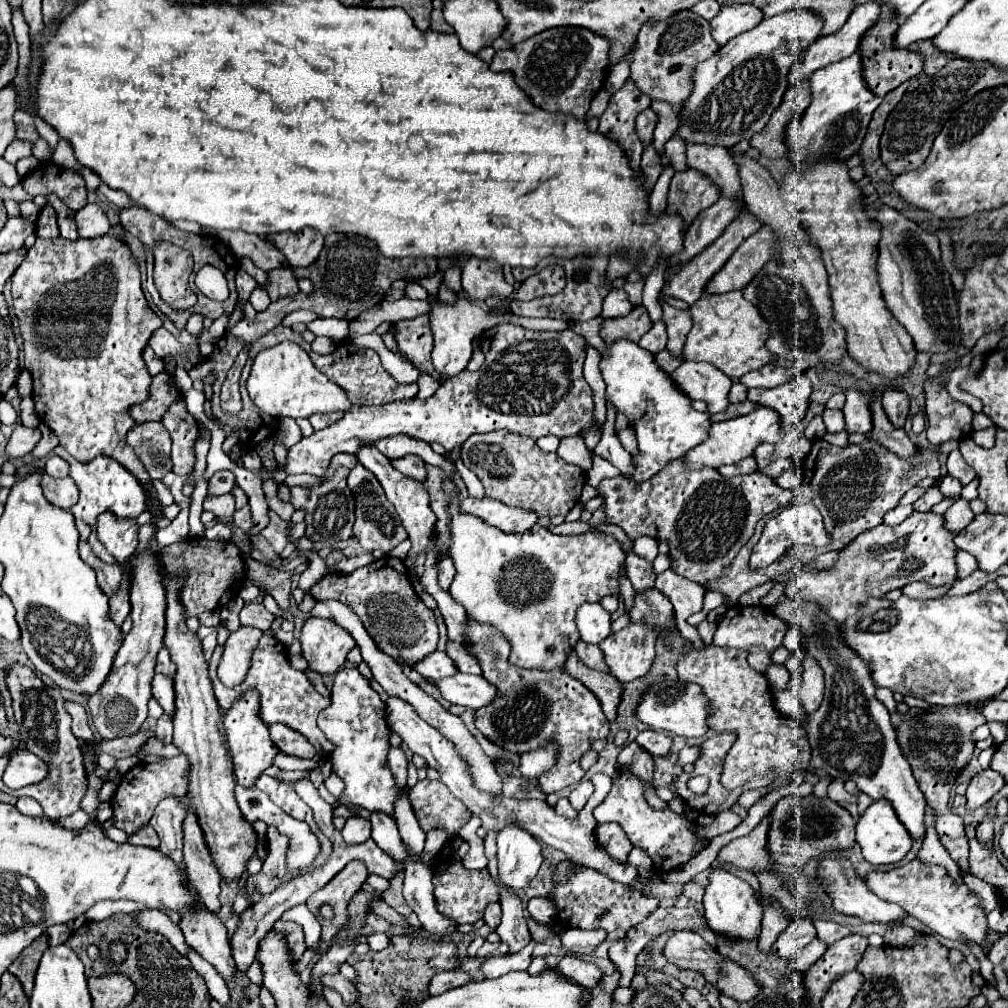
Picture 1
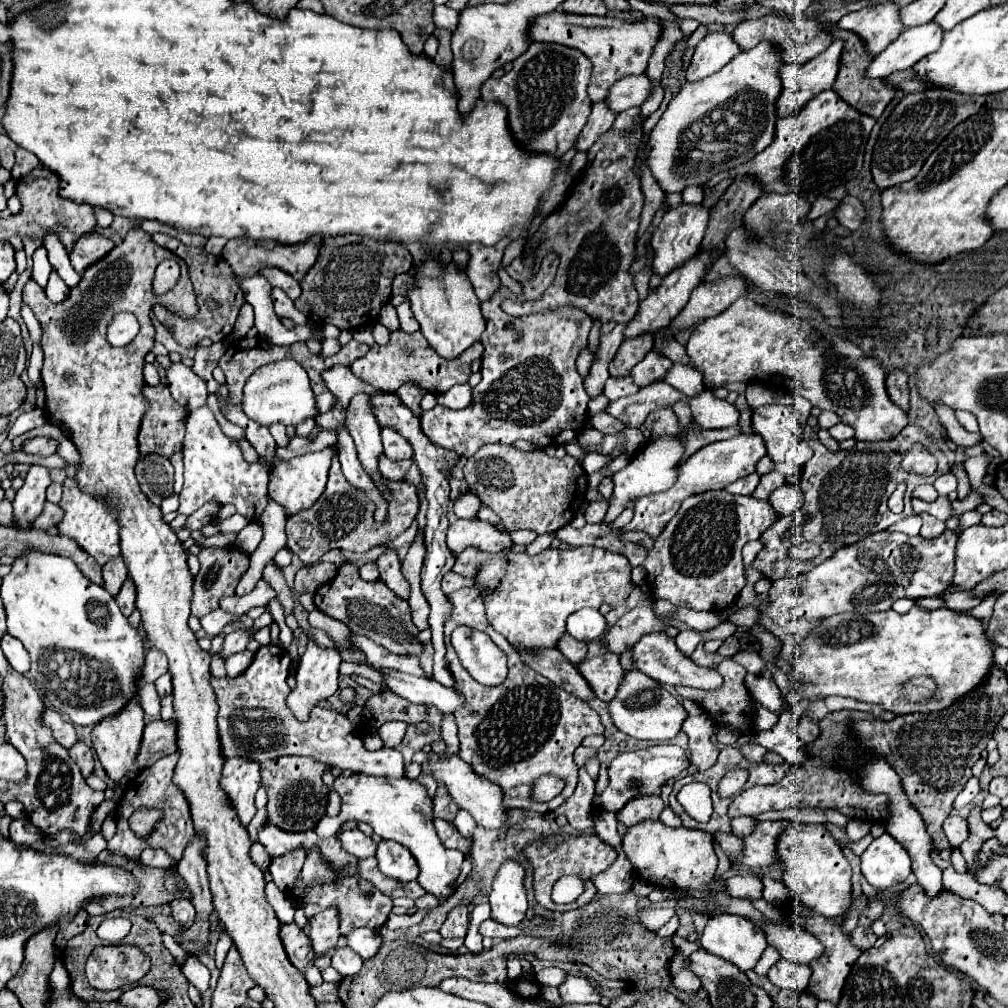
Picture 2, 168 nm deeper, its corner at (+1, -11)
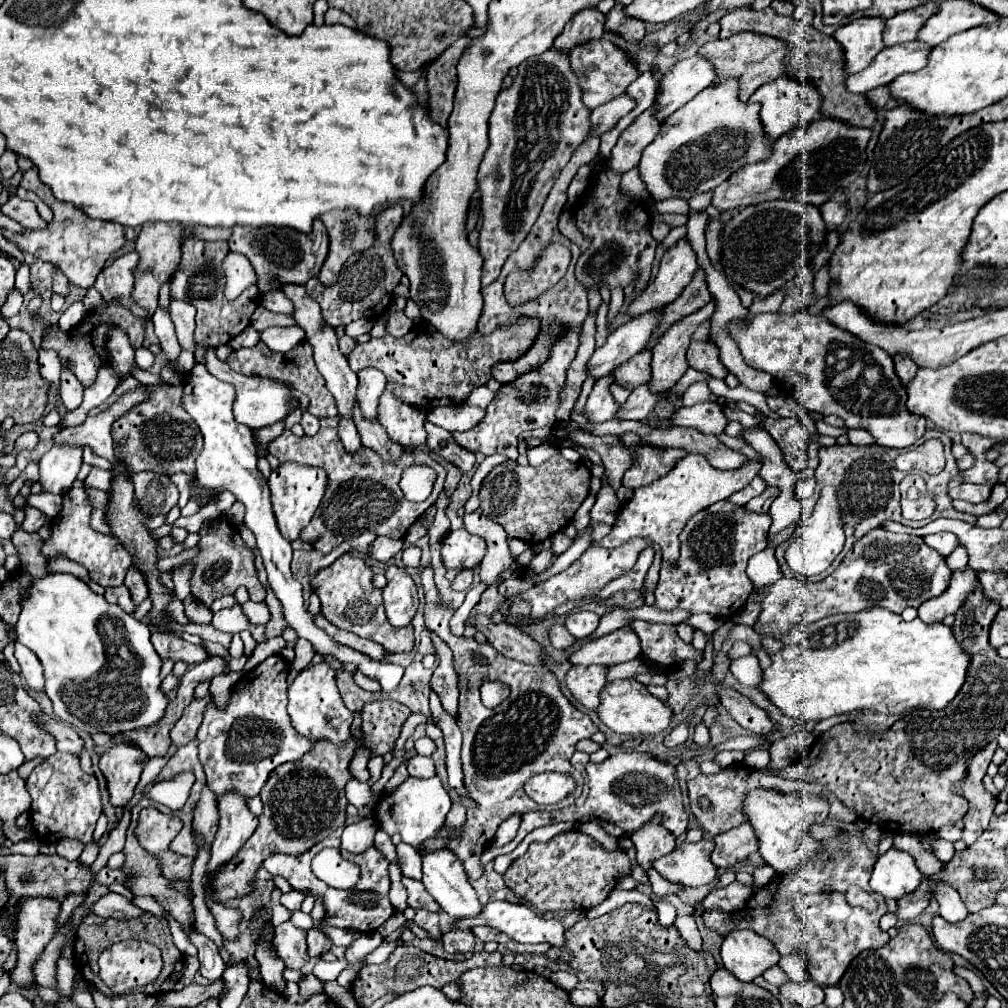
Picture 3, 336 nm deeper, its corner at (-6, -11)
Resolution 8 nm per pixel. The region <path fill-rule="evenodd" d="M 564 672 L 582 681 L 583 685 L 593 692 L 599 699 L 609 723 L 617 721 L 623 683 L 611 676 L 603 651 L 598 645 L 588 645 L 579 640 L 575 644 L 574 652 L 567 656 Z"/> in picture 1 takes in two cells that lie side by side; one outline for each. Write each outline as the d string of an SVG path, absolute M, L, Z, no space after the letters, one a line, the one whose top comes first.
M579 640L575 644L574 653L594 671L610 673L608 665L604 660L603 651L601 651L598 645L588 645L583 640Z
M569 653L564 665L564 672L582 681L593 695L599 699L603 713L609 723L617 721L617 710L623 695L623 683L616 680L610 673L594 671L586 663L583 663L576 653Z

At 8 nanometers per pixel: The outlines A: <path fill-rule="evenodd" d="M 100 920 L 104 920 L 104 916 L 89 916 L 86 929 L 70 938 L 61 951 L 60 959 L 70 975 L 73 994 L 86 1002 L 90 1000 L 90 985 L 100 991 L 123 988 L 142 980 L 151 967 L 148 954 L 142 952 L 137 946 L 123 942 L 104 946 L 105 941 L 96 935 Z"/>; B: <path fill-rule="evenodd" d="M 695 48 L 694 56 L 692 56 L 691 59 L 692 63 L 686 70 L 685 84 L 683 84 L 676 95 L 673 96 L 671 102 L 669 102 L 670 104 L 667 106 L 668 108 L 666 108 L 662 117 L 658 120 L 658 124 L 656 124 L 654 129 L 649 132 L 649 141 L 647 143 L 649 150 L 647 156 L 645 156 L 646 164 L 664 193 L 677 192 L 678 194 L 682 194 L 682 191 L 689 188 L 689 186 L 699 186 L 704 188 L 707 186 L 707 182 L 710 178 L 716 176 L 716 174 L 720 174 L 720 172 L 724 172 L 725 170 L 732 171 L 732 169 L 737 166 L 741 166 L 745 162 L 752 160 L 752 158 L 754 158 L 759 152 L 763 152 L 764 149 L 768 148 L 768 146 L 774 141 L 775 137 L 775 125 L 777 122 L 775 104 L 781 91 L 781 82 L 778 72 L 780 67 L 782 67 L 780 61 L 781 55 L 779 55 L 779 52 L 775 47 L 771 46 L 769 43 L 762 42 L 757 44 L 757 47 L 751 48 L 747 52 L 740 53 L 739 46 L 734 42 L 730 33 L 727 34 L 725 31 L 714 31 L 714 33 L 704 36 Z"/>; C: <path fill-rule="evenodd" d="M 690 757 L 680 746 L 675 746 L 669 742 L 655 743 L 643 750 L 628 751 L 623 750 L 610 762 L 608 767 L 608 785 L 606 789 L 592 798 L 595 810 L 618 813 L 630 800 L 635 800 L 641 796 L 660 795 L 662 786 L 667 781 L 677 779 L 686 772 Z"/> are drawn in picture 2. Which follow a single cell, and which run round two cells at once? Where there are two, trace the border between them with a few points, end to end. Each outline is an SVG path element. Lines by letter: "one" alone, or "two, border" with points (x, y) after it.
A: two, border (103, 946), (96, 947), (90, 953), (84, 965), (85, 978), (91, 984)
B: two, border (739, 53), (734, 55), (719, 70), (695, 81), (686, 81)
C: one

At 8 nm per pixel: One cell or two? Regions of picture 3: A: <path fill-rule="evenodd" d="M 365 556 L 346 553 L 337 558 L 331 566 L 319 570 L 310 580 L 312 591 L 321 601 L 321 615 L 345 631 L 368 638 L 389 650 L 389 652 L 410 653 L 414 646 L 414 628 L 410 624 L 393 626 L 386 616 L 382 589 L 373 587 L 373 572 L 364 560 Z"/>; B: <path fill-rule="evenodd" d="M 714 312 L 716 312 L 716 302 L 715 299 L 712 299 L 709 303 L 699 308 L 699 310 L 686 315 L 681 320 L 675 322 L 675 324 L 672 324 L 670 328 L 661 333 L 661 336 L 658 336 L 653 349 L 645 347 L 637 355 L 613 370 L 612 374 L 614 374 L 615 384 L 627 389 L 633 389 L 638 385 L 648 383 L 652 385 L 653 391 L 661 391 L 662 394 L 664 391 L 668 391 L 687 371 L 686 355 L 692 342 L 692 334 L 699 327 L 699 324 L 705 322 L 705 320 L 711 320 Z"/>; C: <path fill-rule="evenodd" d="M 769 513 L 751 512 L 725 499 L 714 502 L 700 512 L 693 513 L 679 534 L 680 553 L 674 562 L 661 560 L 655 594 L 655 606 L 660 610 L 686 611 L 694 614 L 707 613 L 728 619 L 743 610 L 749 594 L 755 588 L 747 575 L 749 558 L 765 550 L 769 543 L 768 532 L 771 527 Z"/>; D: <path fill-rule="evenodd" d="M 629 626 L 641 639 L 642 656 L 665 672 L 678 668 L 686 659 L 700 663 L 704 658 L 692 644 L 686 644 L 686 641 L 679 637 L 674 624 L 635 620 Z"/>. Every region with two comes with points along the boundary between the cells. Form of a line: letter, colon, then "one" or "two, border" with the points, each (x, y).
A: one
B: two, border (652, 349), (650, 359), (651, 374), (648, 382)
C: one
D: one

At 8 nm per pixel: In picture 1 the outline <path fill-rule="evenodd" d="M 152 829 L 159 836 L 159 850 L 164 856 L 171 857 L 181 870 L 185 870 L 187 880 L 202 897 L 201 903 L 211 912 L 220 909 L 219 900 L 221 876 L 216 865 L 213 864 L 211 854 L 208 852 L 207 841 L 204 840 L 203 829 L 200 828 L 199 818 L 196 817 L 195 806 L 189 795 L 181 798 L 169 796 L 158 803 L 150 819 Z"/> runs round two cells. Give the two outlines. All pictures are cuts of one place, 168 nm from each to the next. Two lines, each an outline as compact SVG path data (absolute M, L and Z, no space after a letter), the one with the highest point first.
M189 795L181 798L169 796L158 803L150 824L159 836L159 850L171 857L181 870L186 865L183 859L184 834L183 821L188 812L196 812Z
M188 812L183 821L184 848L183 859L186 865L187 880L202 897L201 903L211 912L220 909L219 900L221 876L213 864L208 852L207 841L204 840L203 829L200 828L196 812Z

